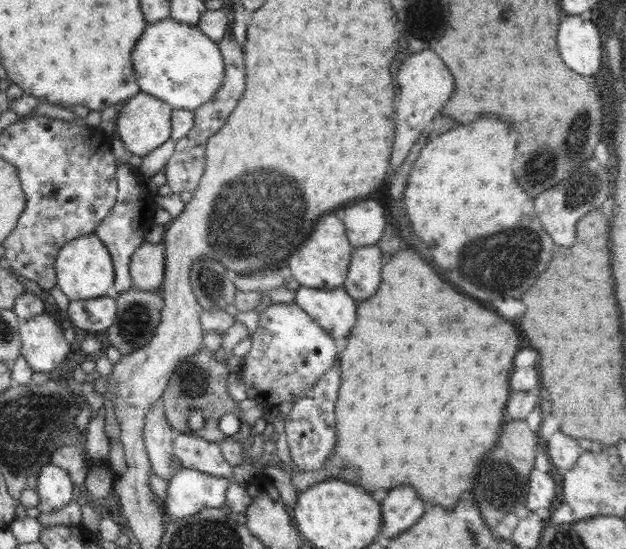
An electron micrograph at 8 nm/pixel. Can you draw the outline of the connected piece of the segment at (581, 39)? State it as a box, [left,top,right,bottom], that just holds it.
[558,16,606,76]

